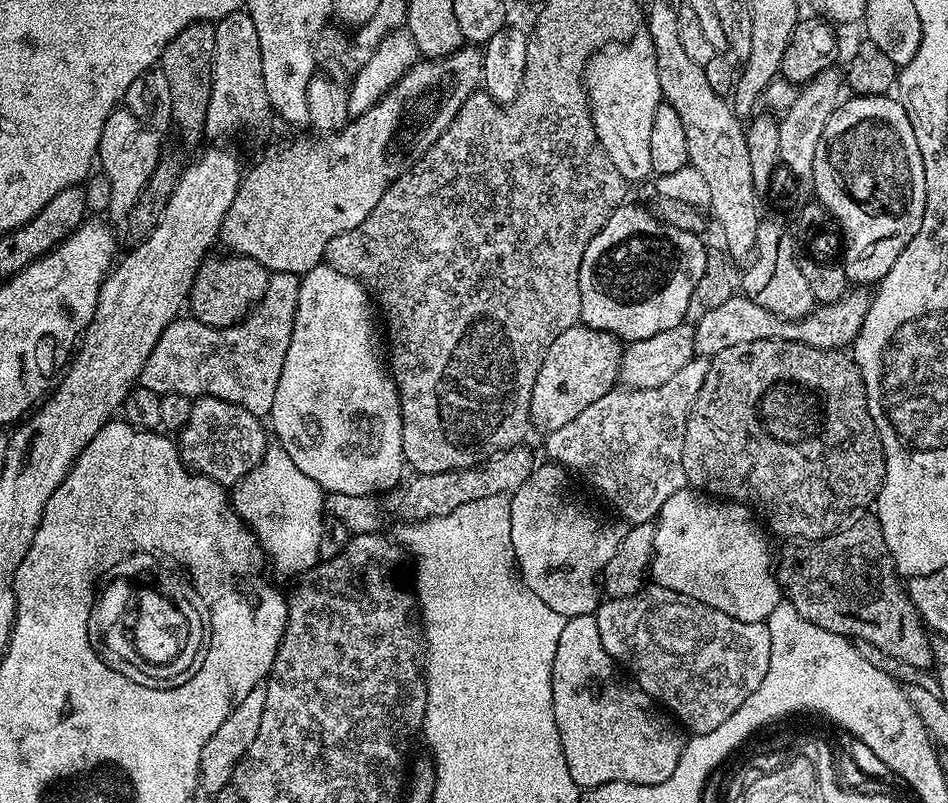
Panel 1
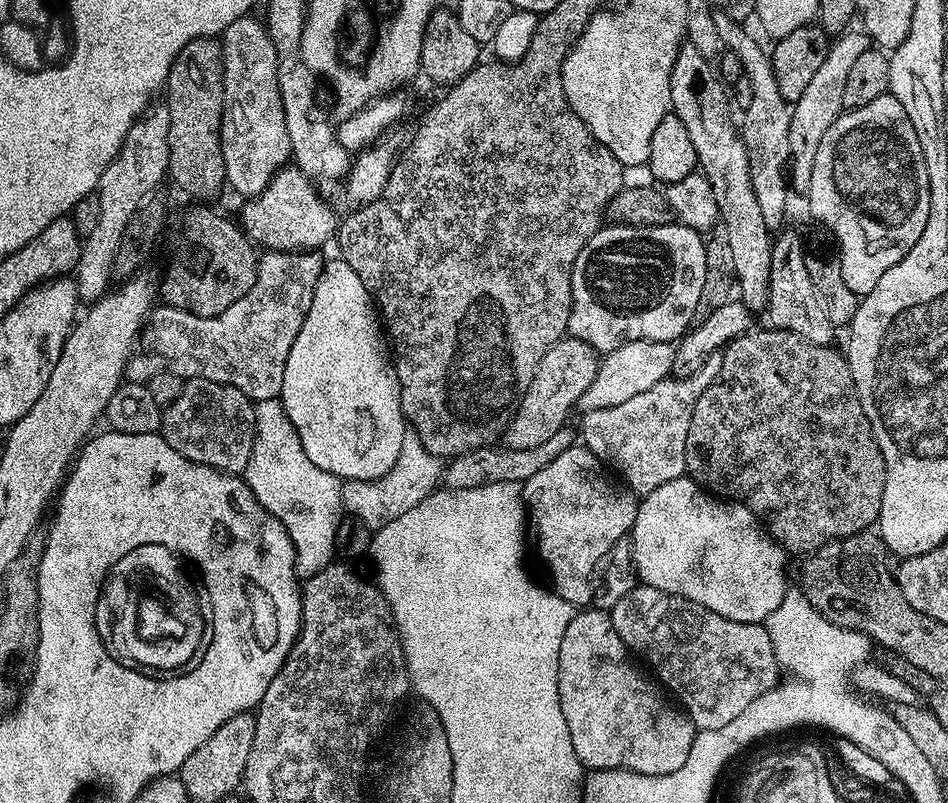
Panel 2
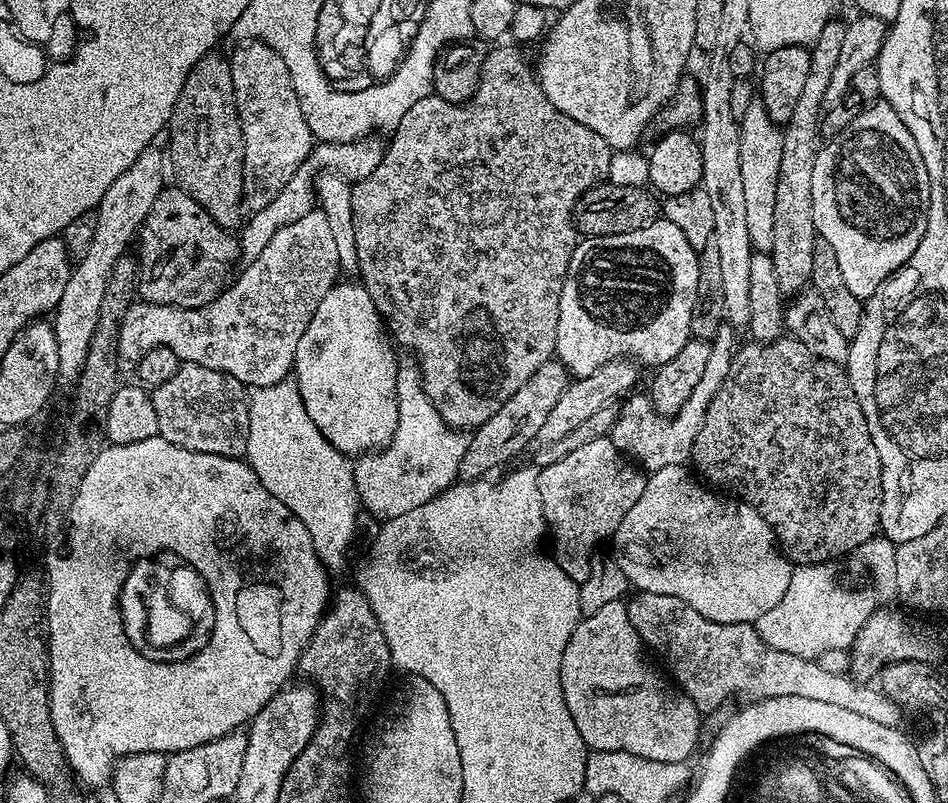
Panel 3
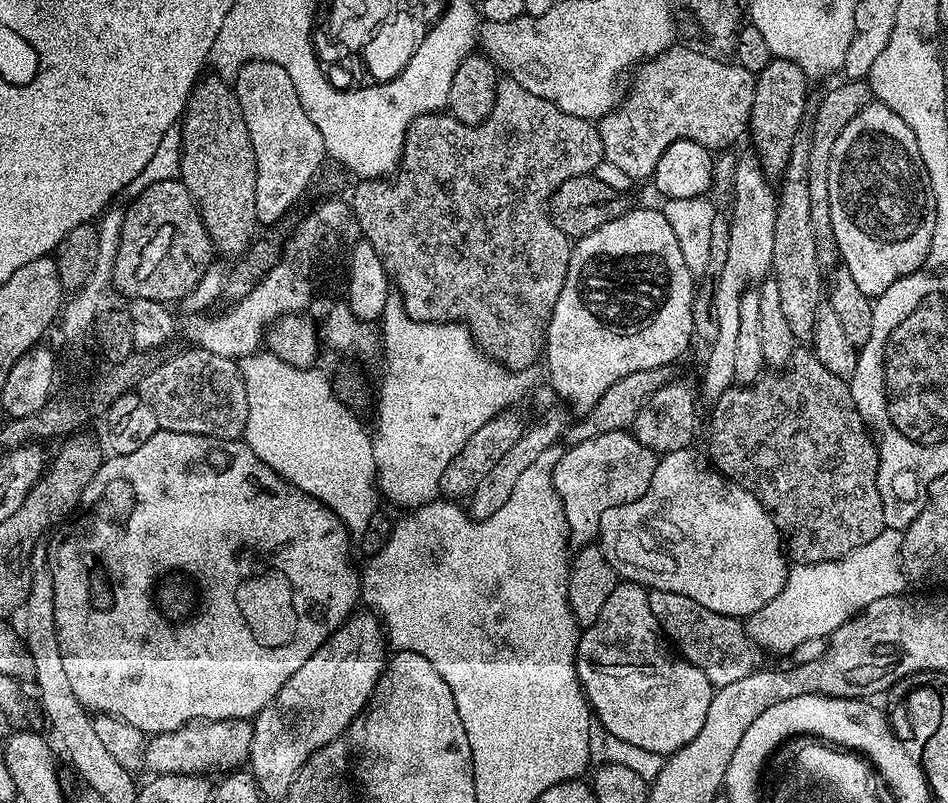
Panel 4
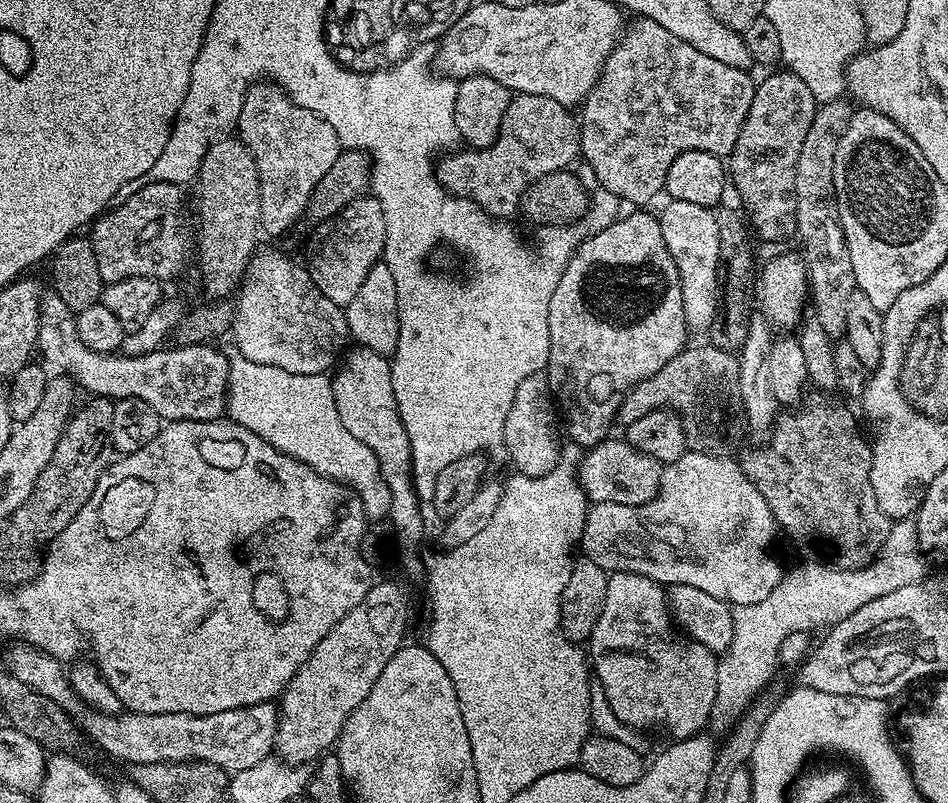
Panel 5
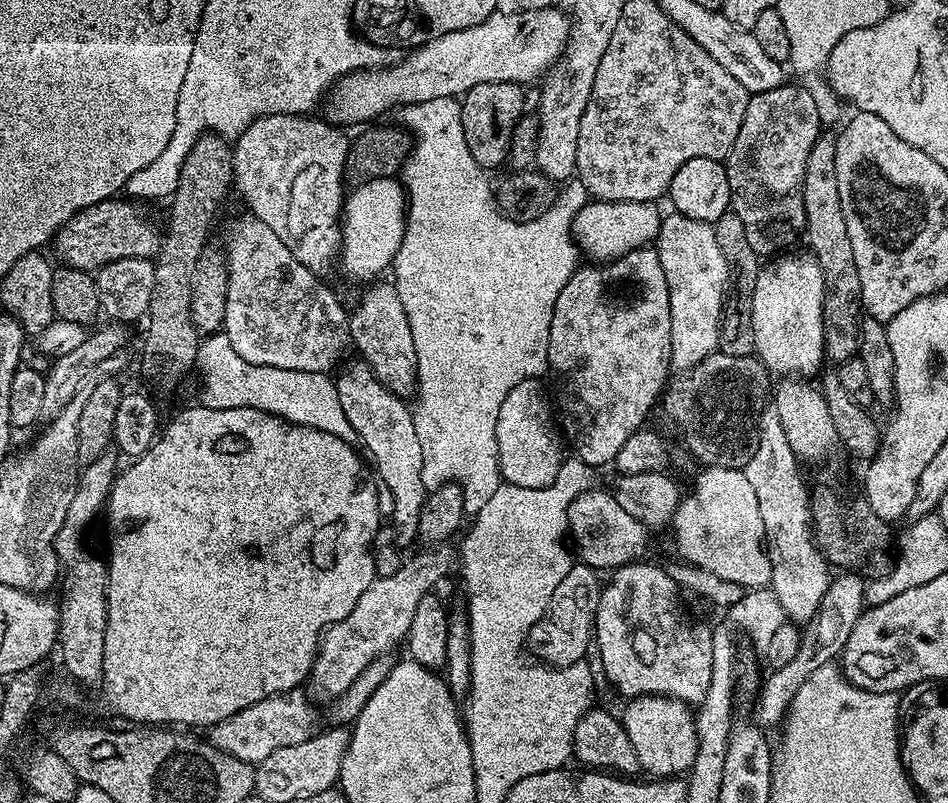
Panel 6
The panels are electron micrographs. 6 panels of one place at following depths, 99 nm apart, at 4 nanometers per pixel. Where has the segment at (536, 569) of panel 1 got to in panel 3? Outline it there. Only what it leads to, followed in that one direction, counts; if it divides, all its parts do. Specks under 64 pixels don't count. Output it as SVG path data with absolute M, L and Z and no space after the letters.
M608 436L594 438L594 442L586 442L586 446L578 446L571 454L566 454L558 462L540 468L538 478L538 494L542 494L542 510L544 511L545 525L550 529L550 536L556 539L556 552L554 559L557 566L575 582L586 582L590 574L590 561L597 555L600 543L607 541L616 528L630 514L630 506L642 498L642 490L646 476L643 471L629 457L614 446Z

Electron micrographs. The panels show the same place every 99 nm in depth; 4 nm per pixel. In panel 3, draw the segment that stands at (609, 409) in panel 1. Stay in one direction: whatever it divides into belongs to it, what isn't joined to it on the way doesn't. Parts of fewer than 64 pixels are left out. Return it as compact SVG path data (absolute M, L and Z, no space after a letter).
M727 322L721 323L720 329L716 331L716 339L711 341L710 359L706 361L702 379L699 380L698 386L694 386L694 390L690 390L690 398L686 398L682 410L678 410L673 416L660 415L652 407L651 399L647 395L629 395L619 405L616 421L610 433L614 446L618 446L620 452L649 473L662 470L666 466L684 464L691 457L694 438L698 438L702 422L706 422L706 410L714 394L718 394L722 382L726 382L730 374L732 357L738 347L737 341L732 341L732 335L734 335L732 325Z

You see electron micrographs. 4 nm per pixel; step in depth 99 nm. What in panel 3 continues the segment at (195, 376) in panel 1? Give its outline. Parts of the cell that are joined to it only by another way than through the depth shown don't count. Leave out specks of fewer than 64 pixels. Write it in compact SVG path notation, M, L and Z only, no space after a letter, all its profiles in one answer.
M313 210L304 218L284 226L274 234L274 238L263 248L262 254L245 263L239 272L217 300L201 308L147 304L145 300L137 299L122 318L117 346L119 363L136 366L148 351L169 348L180 362L210 366L210 370L238 378L238 382L249 389L274 386L289 379L296 362L298 342L302 342L302 334L306 334L306 326L310 326L310 318L314 318L318 302L326 298L326 294L338 283L339 276L336 275L341 275L342 272L338 245L334 243L334 233L330 230L330 218L326 218L322 210Z

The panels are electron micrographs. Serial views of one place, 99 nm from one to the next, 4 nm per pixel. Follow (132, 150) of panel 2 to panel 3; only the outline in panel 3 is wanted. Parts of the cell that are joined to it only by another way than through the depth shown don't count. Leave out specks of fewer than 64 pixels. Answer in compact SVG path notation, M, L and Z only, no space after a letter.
M149 146L142 154L138 154L138 158L134 158L134 166L130 166L130 170L125 170L123 174L118 174L118 178L114 178L110 190L106 190L106 194L102 194L102 202L94 209L96 225L94 226L94 239L90 241L90 250L86 250L86 254L81 260L75 261L70 278L62 290L62 298L54 309L54 315L50 320L58 342L58 368L64 368L64 356L83 356L84 359L86 358L90 340L94 335L96 325L98 325L102 297L105 296L106 284L110 279L114 262L117 262L118 258L122 258L124 253L129 251L128 243L131 240L133 243L137 239L146 214L150 214L150 206L154 206L154 198L158 198L158 194L166 186L164 168L166 172L165 153L161 149L159 152L156 146Z

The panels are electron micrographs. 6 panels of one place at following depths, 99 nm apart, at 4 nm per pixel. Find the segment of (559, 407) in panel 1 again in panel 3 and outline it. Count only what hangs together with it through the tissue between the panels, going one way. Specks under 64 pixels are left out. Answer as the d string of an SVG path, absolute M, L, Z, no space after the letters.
M553 358L538 366L538 370L534 370L534 374L526 378L526 383L514 394L510 394L506 402L502 402L502 410L486 418L486 422L482 422L482 426L478 426L467 437L460 463L459 479L466 481L487 477L491 473L488 472L491 468L514 459L528 443L531 445L538 430L542 430L542 422L546 422L550 409L558 402L558 398L562 398L562 390L566 390L569 382L570 373L559 360Z

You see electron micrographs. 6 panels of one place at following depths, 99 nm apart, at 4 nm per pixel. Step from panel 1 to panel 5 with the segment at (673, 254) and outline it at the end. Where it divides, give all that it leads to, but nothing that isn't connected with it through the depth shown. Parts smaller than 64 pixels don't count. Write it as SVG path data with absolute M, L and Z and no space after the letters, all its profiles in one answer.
M632 210L629 216L621 215L610 226L606 226L606 230L583 240L578 246L578 250L570 258L562 278L558 278L558 290L554 290L554 298L550 298L548 325L550 326L550 358L546 375L555 407L562 417L567 439L571 443L579 444L581 449L593 448L595 444L609 439L611 432L608 431L611 430L612 423L614 425L617 423L620 403L624 401L624 395L638 382L650 378L652 374L658 374L658 370L662 370L662 366L666 366L666 362L670 362L670 358L678 355L689 343L690 329L682 310L682 286L678 278L678 266L674 262L674 258L670 258L670 250L666 250L666 238L662 238L659 219L653 213L651 216L648 210Z

